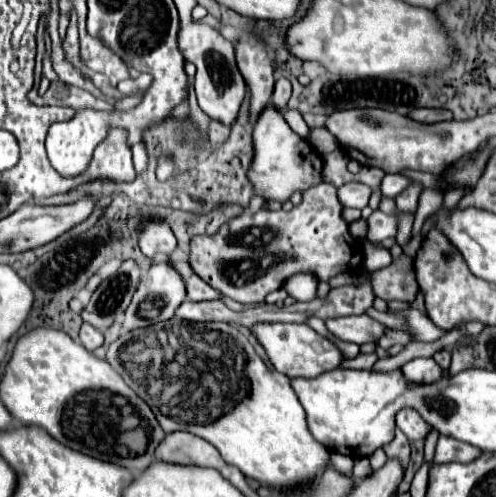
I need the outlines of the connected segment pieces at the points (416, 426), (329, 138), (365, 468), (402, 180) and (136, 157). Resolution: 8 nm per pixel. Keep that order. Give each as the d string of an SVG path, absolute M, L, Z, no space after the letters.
M403 409L403 413L397 413L397 427L407 435L409 441L425 439L431 433L431 425L417 415L417 411Z
M313 127L311 129L311 139L313 139L313 145L323 153L323 155L327 155L327 153L331 153L331 151L335 151L339 145L337 145L337 139L327 131L327 129L323 129L323 127Z
M357 457L355 459L355 467L353 467L353 477L367 479L371 473L373 473L373 469L369 465L369 459L367 457Z
M385 175L381 181L381 195L395 199L399 193L403 193L413 183L411 177L405 175Z
M137 143L131 147L133 149L133 163L135 163L135 171L141 173L145 167L147 167L147 153L145 153L145 147L143 144Z

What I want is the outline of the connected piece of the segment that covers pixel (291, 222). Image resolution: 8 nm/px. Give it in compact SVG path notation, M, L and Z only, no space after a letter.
M321 183L313 189L307 189L301 205L291 211L267 211L261 209L255 215L245 211L243 215L225 223L217 235L199 235L191 241L189 263L193 271L207 281L219 293L241 301L241 303L261 303L267 293L281 289L281 285L297 273L313 273L319 281L329 281L337 273L357 269L363 262L363 251L347 229L345 219L341 217L341 203L337 199L337 189L329 183Z

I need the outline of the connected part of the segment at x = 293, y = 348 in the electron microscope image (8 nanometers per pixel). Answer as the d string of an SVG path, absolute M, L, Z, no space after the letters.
M255 323L251 327L255 339L263 345L269 361L273 363L275 371L287 377L317 377L325 371L333 371L341 363L341 351L325 337L315 333L309 325L297 323Z

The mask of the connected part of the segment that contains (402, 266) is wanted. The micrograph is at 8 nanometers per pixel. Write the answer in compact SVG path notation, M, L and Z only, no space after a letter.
M401 253L397 259L393 259L393 263L389 267L373 271L371 279L373 279L371 281L373 293L385 301L397 299L397 301L413 303L419 293L413 259L405 253Z

